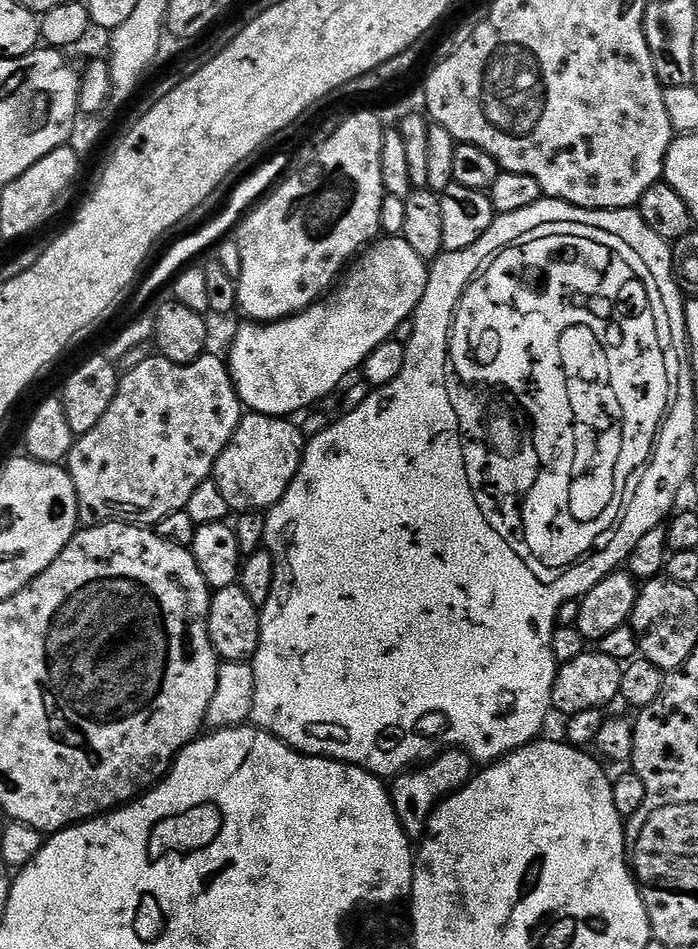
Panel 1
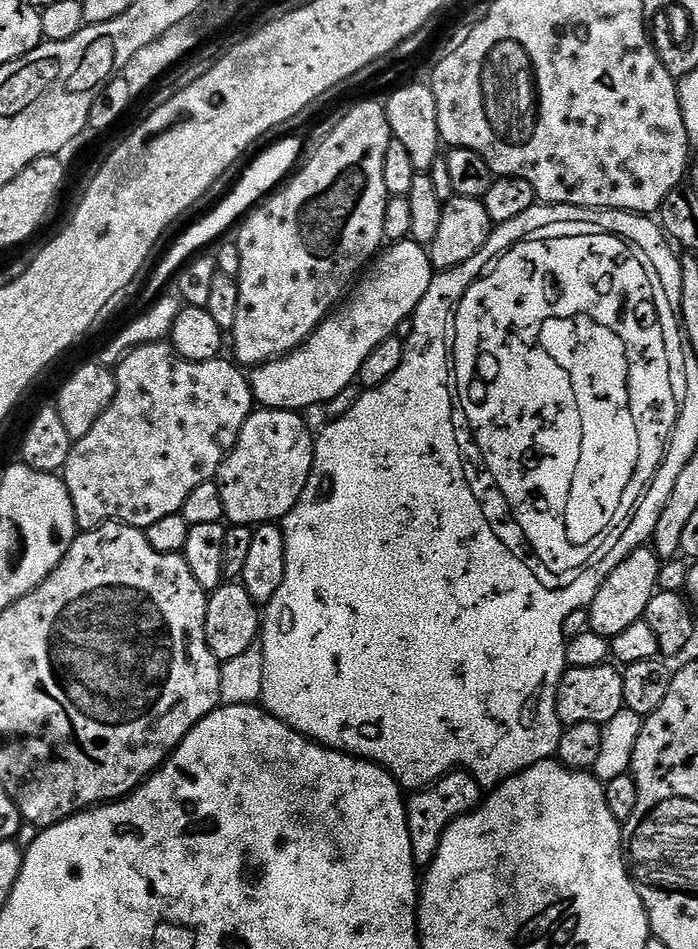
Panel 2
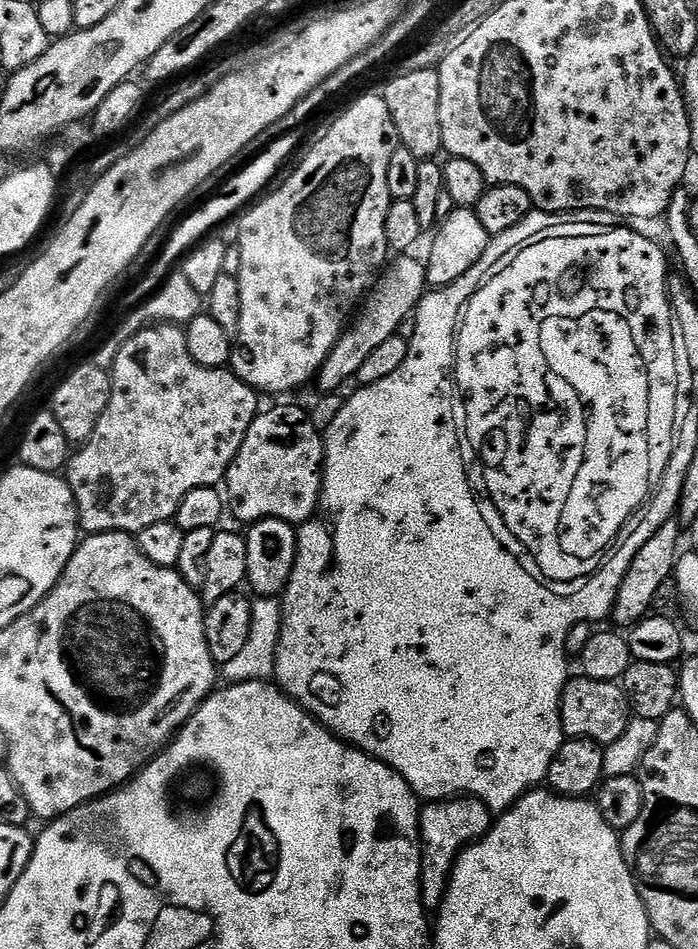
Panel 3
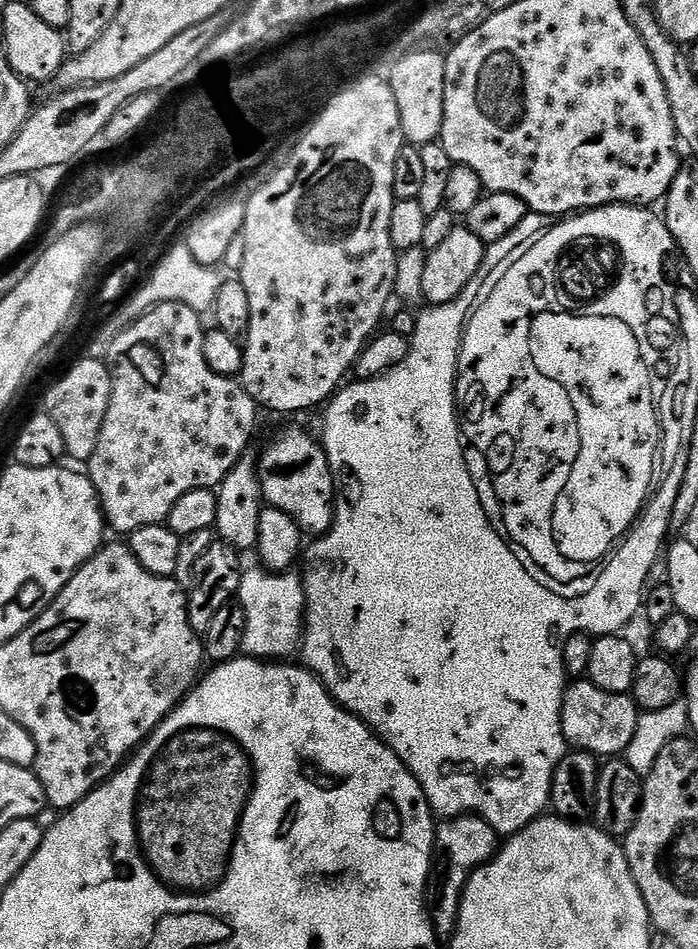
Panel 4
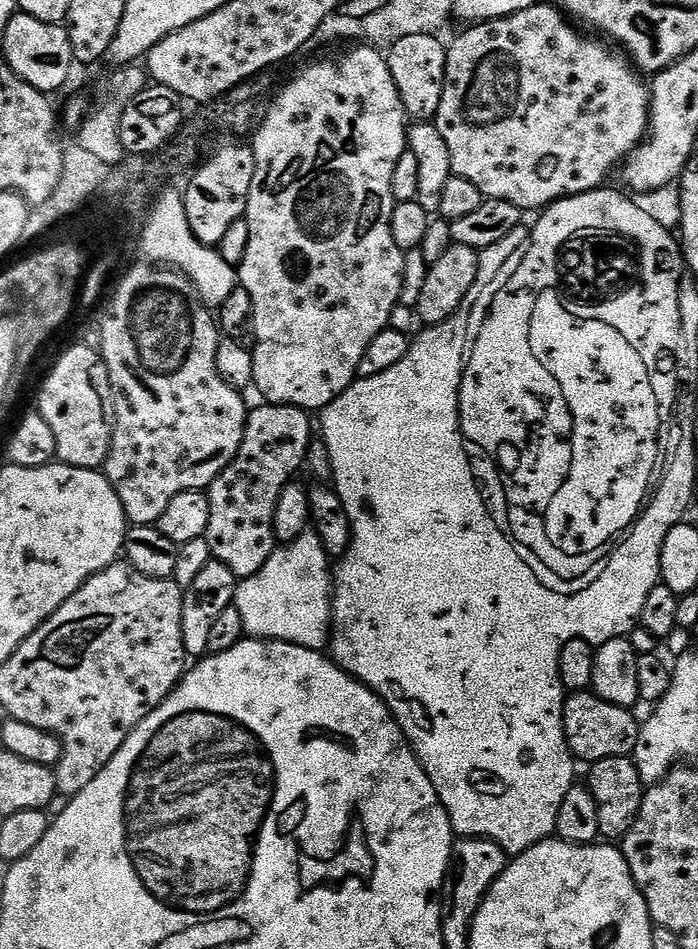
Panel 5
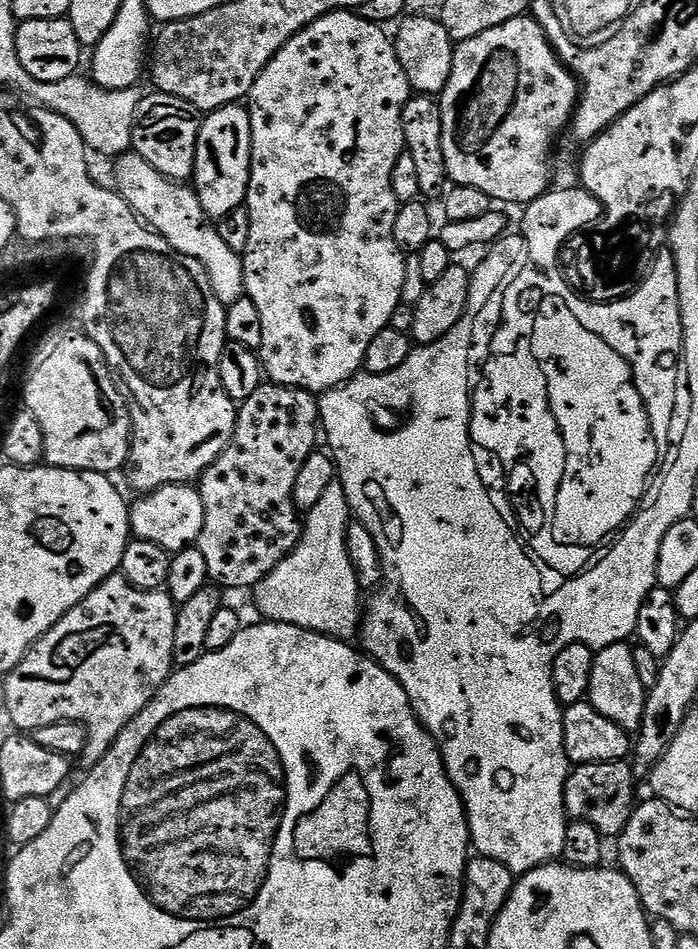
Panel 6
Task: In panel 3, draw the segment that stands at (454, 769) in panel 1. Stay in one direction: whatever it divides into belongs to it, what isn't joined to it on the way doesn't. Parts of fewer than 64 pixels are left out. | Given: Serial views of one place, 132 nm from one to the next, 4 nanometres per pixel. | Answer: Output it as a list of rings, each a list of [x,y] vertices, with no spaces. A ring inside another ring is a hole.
[[[463,794],[425,803],[420,810],[420,897],[425,909],[439,909],[448,889],[452,867],[469,844],[487,834],[494,823],[493,812],[477,796]]]

